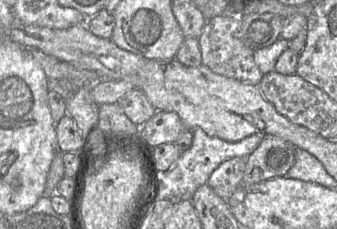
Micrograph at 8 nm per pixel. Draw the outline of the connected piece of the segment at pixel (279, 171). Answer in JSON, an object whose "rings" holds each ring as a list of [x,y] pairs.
{"rings":[[[265,135],[259,146],[247,157],[240,186],[249,186],[287,174],[295,161],[295,147],[274,135]]]}

